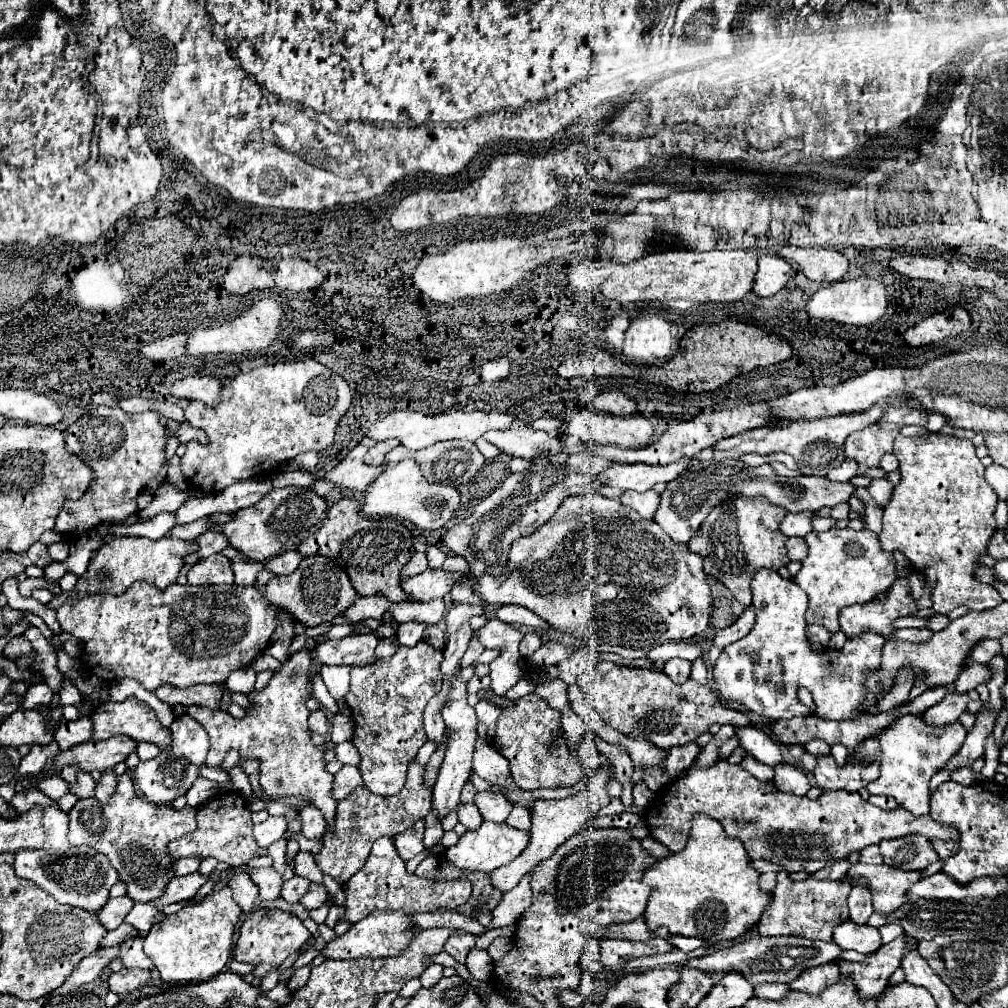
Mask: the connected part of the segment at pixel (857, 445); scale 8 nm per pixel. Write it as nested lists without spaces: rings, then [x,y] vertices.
[[[905,407],[887,409],[881,421],[853,433],[849,441],[845,441],[847,459],[855,459],[859,467],[877,467],[881,455],[891,453],[893,439],[903,425],[925,425],[925,415]]]

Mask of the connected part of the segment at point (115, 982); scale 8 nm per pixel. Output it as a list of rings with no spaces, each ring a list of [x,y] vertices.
[[[123,969],[119,973],[111,973],[107,979],[109,991],[117,993],[117,995],[127,995],[131,991],[135,991],[137,987],[145,985],[151,979],[149,973],[141,973],[141,971],[133,971],[133,969]]]

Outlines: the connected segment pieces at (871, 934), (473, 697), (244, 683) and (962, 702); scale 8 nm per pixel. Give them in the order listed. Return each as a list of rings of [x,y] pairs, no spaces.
[[[845,921],[835,927],[833,943],[837,943],[841,949],[853,949],[857,953],[875,953],[881,947],[881,937],[879,931],[871,925]]]
[[[486,675],[483,677],[473,676],[467,685],[468,704],[470,706],[474,707],[479,701],[479,699],[477,697],[477,691],[481,690],[481,689],[485,689],[486,686],[487,686],[487,689],[489,689],[490,685],[491,685],[491,679],[490,679],[489,675]]]
[[[245,667],[245,669],[239,669],[239,671],[233,671],[227,681],[225,681],[227,689],[229,691],[235,691],[235,693],[249,693],[253,691],[253,685],[255,685],[255,671],[251,667]]]
[[[947,693],[943,701],[929,707],[923,717],[929,725],[947,725],[949,721],[957,721],[959,715],[967,709],[969,695],[967,693]]]

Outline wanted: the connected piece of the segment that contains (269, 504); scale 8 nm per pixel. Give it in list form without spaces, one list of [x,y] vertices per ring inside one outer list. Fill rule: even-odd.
[[[285,487],[273,489],[257,505],[239,509],[223,525],[215,525],[215,531],[227,539],[227,545],[243,553],[249,561],[267,563],[271,557],[279,555],[283,545],[301,531],[307,531],[323,521],[327,513],[327,503],[311,487]]]

